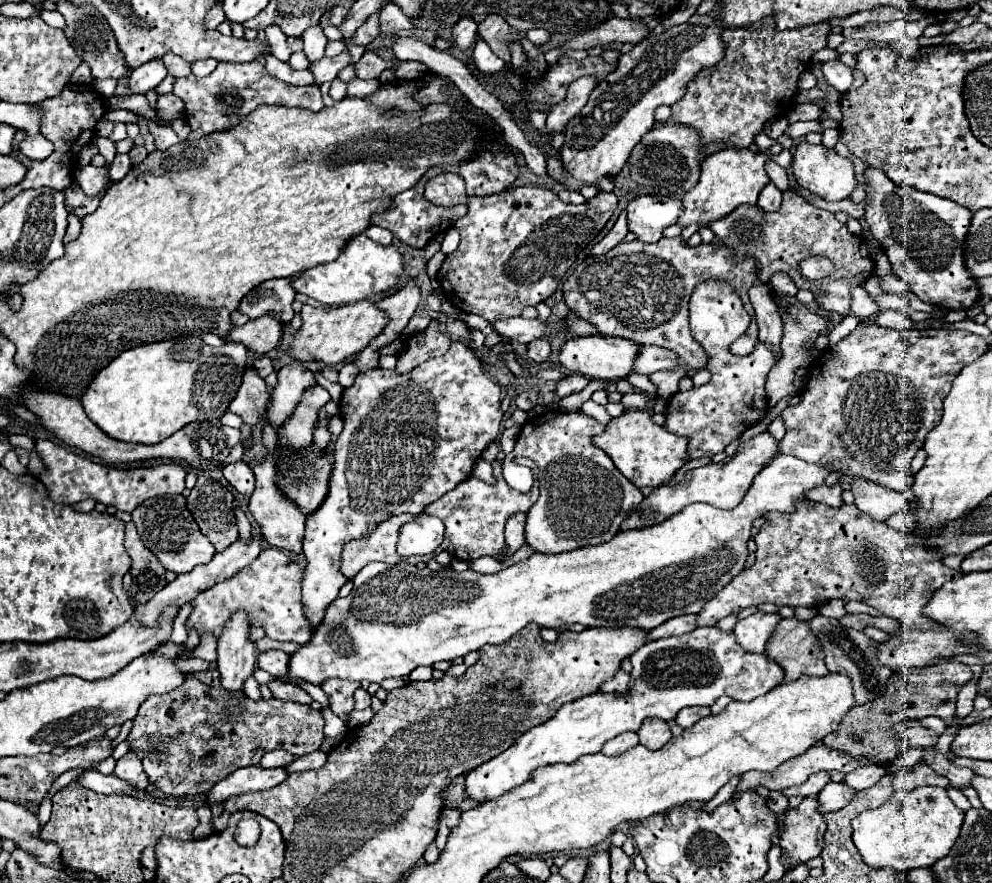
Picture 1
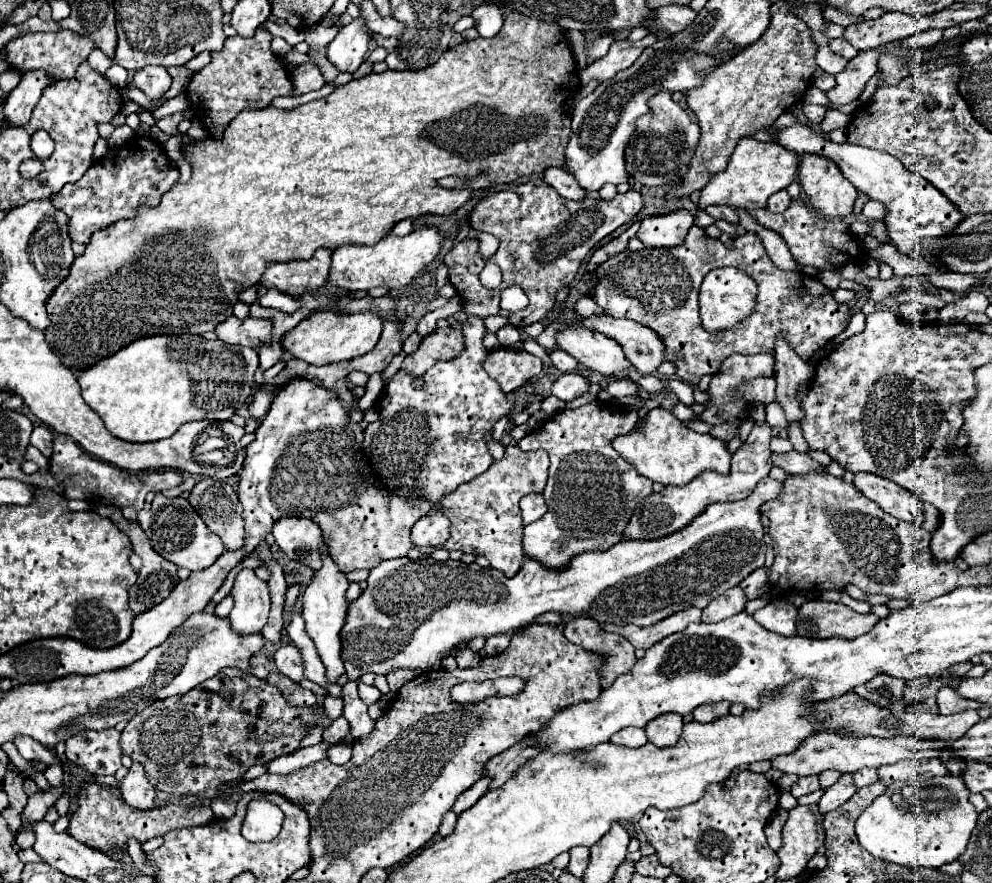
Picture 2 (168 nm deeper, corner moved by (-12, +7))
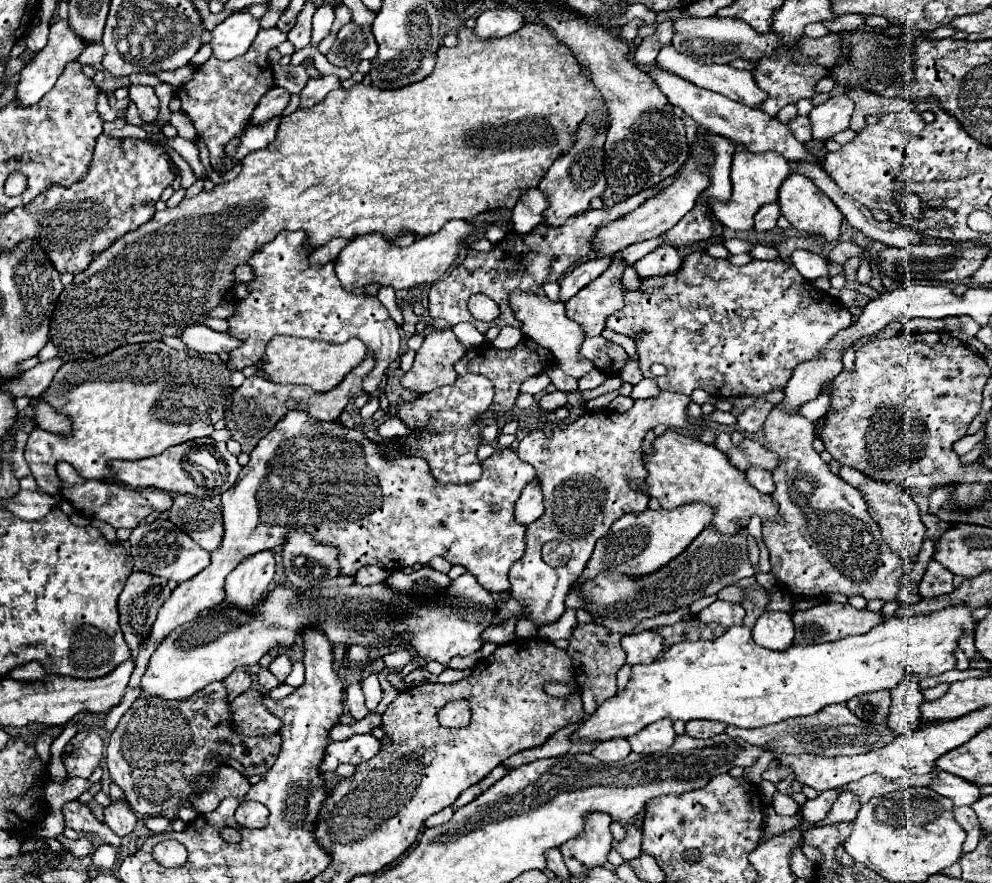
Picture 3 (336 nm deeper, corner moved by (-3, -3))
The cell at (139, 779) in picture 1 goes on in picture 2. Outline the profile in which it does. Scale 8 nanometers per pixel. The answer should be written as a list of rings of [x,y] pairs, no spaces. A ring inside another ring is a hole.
[[[137,762],[131,766],[129,774],[123,778],[121,786],[121,800],[137,810],[149,810],[153,808],[153,800],[155,800],[155,790],[153,786],[149,786],[149,780],[145,778],[145,770],[141,770],[141,766],[137,766]]]

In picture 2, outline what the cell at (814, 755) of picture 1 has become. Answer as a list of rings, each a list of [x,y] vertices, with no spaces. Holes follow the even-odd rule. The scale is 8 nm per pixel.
[[[817,732],[807,736],[801,746],[791,752],[773,758],[773,768],[785,772],[785,774],[797,774],[797,776],[817,776],[825,770],[837,770],[841,774],[857,772],[861,768],[879,768],[885,764],[893,764],[903,758],[919,760],[927,754],[933,754],[937,750],[943,750],[945,742],[941,740],[925,740],[921,736],[897,736],[897,738],[873,738],[873,736],[863,736],[863,738],[845,738],[833,732]]]

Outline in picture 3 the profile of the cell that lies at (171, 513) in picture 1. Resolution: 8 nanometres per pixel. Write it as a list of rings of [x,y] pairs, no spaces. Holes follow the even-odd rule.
[[[154,520],[138,524],[130,534],[130,552],[134,556],[134,570],[142,570],[154,576],[162,576],[174,582],[186,582],[210,564],[210,552],[202,550],[186,532],[176,528],[170,520]]]

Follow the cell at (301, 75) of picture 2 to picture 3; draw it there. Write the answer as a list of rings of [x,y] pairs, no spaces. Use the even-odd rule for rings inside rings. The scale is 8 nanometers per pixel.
[[[274,86],[262,100],[260,104],[256,106],[256,110],[252,112],[252,118],[250,118],[250,124],[262,124],[264,120],[270,120],[278,114],[284,112],[284,108],[290,104],[290,92],[280,88],[280,86]]]

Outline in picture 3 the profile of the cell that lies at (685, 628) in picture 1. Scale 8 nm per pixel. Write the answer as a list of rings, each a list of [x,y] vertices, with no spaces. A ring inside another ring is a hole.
[[[644,630],[640,634],[634,636],[626,636],[624,638],[624,646],[626,646],[626,662],[654,662],[658,658],[658,654],[664,648],[664,638],[656,632],[656,630]]]

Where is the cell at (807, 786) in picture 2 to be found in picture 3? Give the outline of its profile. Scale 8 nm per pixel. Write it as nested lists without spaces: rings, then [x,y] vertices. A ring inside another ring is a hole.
[[[780,792],[774,794],[772,806],[774,806],[776,814],[780,814],[780,816],[794,816],[794,814],[798,812],[798,808],[800,808],[792,796],[788,796],[788,794],[780,794]]]

